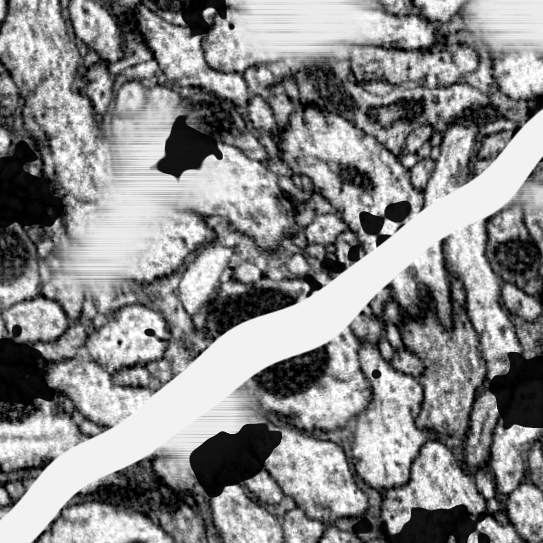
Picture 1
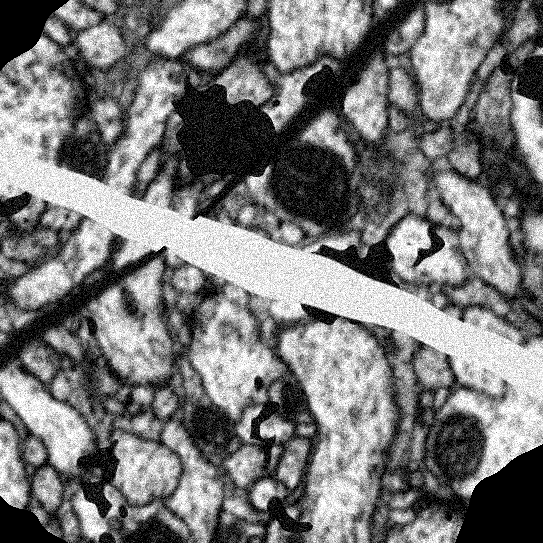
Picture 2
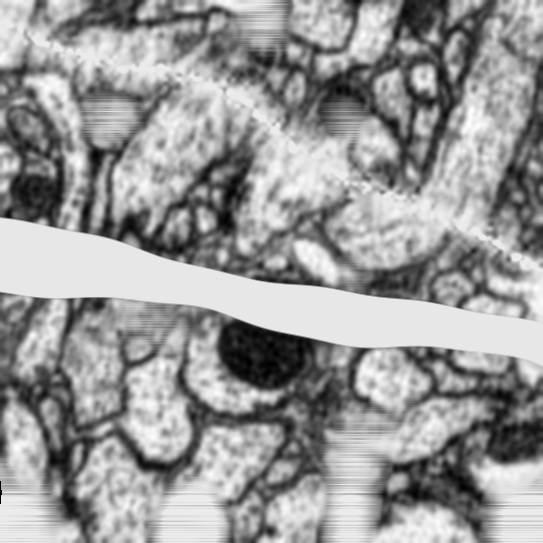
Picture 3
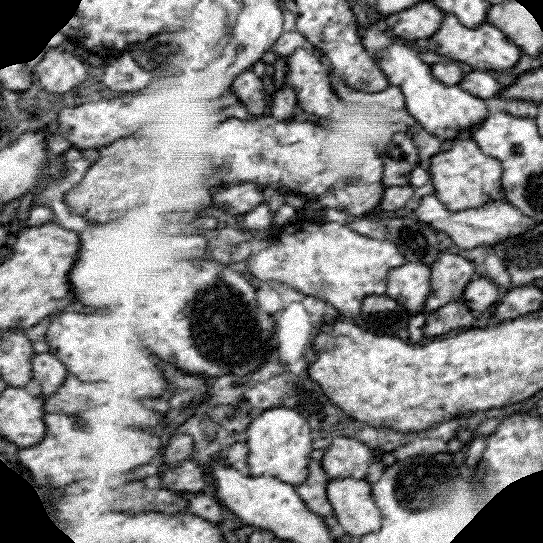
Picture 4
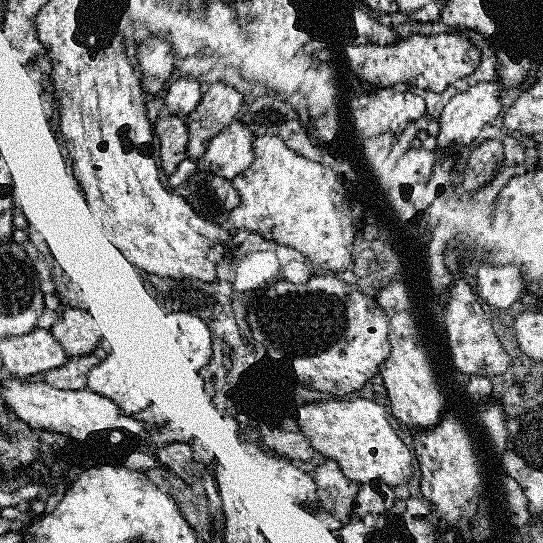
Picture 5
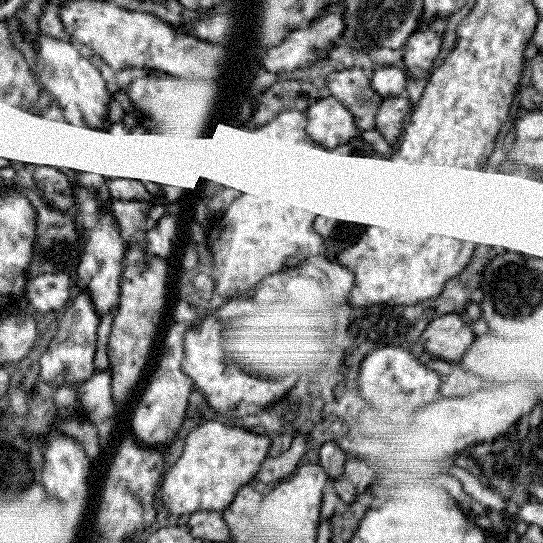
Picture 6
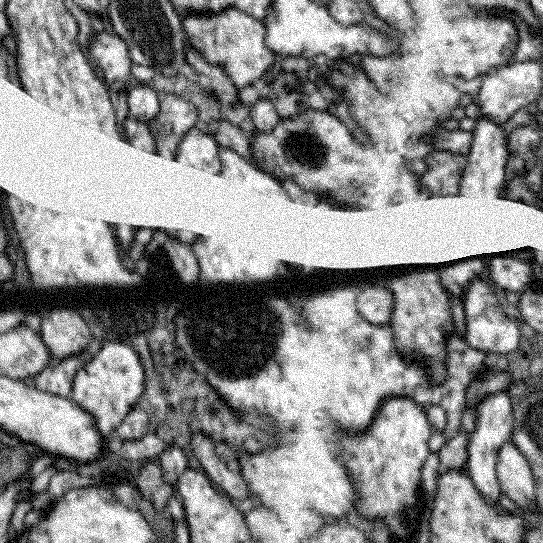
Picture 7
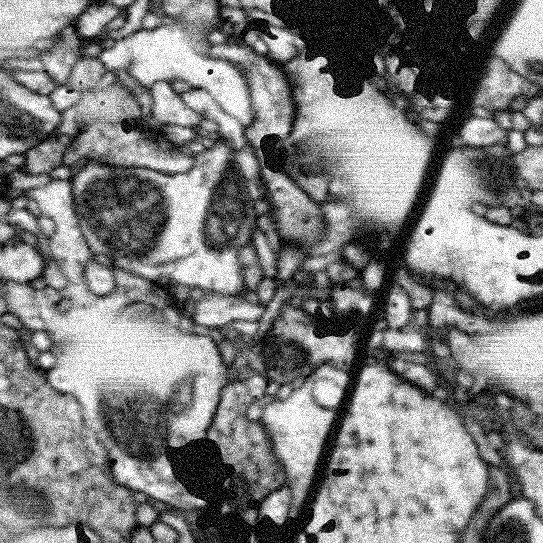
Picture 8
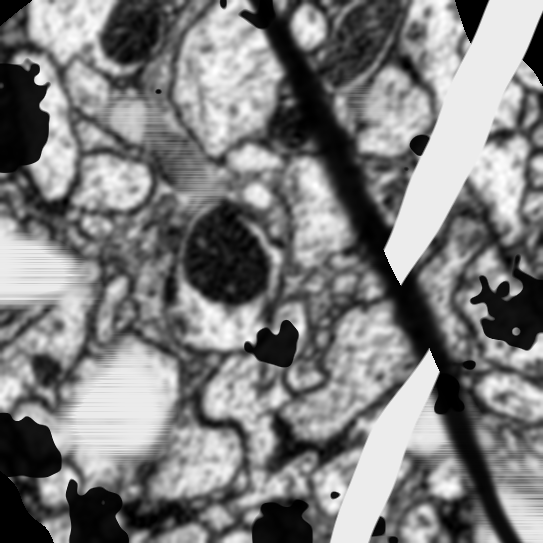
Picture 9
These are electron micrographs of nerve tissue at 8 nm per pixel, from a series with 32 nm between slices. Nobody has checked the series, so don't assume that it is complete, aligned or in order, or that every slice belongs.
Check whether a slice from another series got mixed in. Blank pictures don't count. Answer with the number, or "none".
8

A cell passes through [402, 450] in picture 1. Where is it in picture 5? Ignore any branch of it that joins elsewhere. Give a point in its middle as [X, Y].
[423, 378]

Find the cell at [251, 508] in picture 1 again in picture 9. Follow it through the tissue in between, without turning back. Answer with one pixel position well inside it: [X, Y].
[32, 365]

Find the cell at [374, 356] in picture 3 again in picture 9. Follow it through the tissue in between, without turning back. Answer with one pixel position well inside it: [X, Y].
[110, 185]

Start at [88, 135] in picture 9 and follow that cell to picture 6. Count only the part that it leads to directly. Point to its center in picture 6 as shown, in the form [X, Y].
[455, 382]

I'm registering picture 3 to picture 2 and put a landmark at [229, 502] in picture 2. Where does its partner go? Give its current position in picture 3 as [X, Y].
[400, 46]

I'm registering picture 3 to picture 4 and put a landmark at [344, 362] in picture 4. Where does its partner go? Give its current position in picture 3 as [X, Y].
[372, 236]

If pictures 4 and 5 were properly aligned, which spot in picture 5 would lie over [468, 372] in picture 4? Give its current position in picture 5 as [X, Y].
[114, 157]

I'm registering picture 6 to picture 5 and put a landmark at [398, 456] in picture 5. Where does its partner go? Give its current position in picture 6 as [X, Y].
[179, 483]

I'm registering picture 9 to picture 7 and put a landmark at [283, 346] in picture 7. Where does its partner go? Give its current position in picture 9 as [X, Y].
[244, 310]

